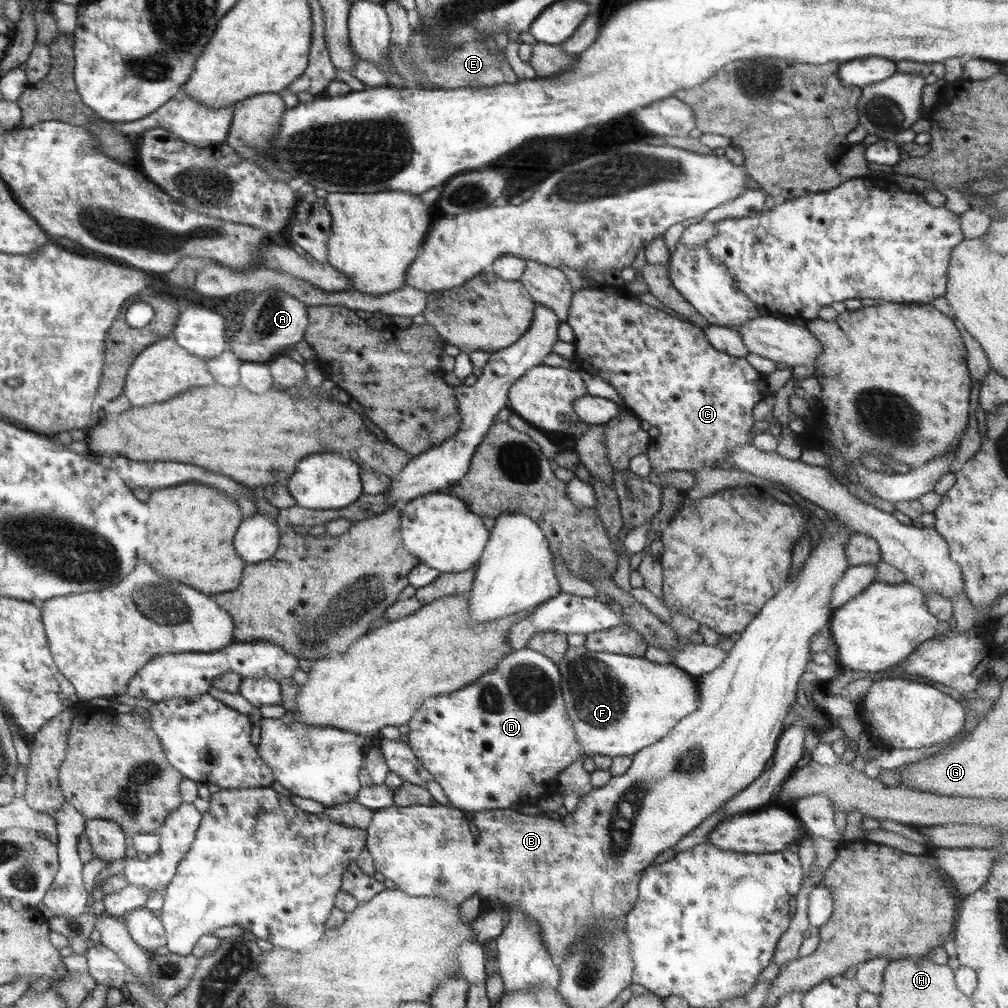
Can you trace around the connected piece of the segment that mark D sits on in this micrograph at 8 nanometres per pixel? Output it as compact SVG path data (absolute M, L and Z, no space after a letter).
M527 646L520 650L510 651L498 664L494 670L482 674L476 682L470 683L468 686L455 690L450 694L434 695L427 698L419 706L409 720L408 746L416 755L416 758L424 765L424 768L432 774L436 782L442 786L450 807L458 810L468 810L475 814L480 811L490 809L510 809L519 804L527 804L537 802L544 795L551 795L558 792L559 784L557 776L570 766L573 762L584 760L588 756L583 749L582 743L579 741L575 733L575 726L572 724L568 716L566 705L564 702L563 692L561 689L562 673L559 665L552 662L546 655L540 654L536 650L530 650Z

